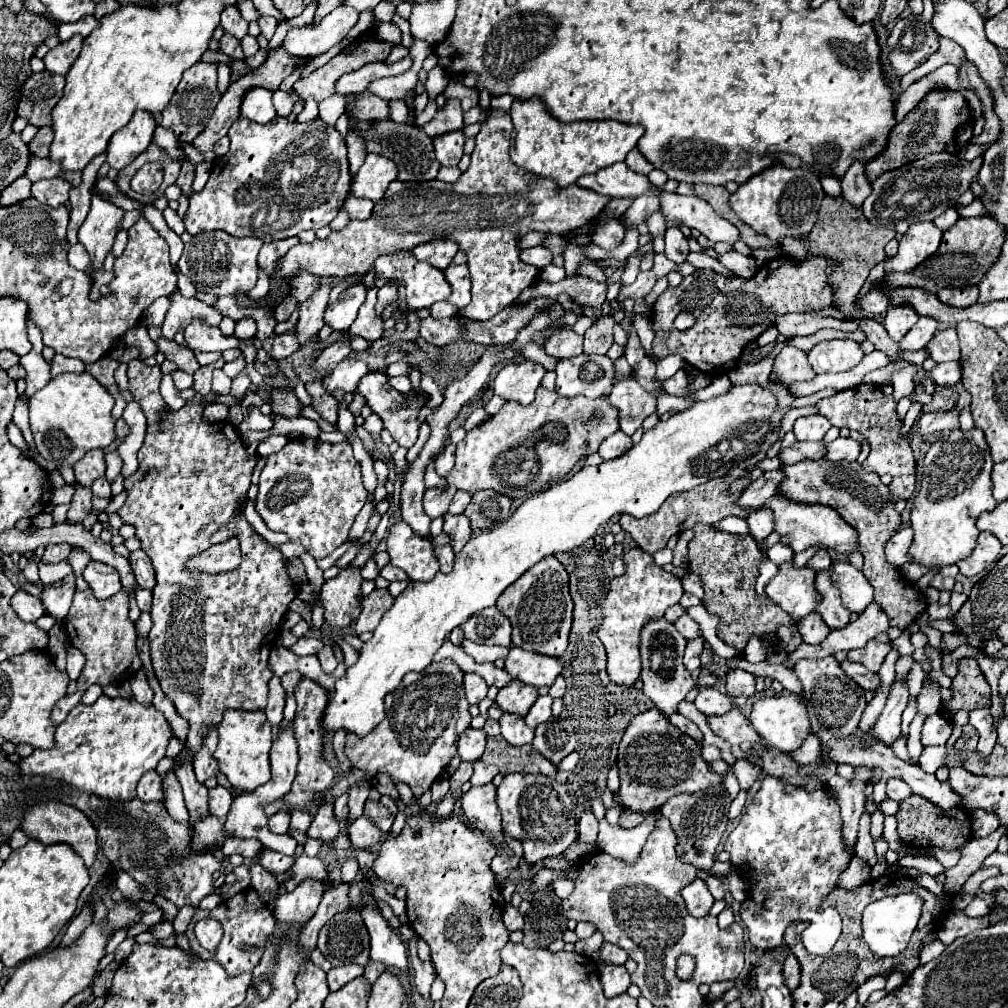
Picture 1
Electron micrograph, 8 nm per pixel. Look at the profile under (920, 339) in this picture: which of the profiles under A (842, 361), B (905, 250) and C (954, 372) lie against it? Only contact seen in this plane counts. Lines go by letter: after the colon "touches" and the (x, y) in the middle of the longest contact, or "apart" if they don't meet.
A: apart
B: apart
C: apart

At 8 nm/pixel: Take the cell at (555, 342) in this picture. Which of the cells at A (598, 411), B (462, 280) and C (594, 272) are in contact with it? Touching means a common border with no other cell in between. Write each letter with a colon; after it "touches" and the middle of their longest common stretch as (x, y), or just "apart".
A: apart
B: apart
C: apart

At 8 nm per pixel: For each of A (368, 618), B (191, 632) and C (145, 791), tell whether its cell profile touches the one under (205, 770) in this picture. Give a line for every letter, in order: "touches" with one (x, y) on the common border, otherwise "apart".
A: apart
B: touches (203, 741)
C: apart

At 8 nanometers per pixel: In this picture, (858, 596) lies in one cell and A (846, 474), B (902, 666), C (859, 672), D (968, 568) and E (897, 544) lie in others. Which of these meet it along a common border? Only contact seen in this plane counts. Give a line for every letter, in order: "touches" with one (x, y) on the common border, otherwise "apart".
A: touches (869, 584)
B: apart
C: apart
D: apart
E: apart

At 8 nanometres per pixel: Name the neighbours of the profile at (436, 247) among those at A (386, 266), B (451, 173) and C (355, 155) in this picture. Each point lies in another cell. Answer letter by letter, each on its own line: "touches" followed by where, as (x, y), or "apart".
A: touches (426, 262)
B: apart
C: apart

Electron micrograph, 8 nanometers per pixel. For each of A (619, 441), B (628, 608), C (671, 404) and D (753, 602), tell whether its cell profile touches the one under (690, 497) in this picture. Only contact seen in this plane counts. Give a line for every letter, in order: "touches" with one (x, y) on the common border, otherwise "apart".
A: apart
B: touches (644, 550)
C: apart
D: touches (702, 523)

